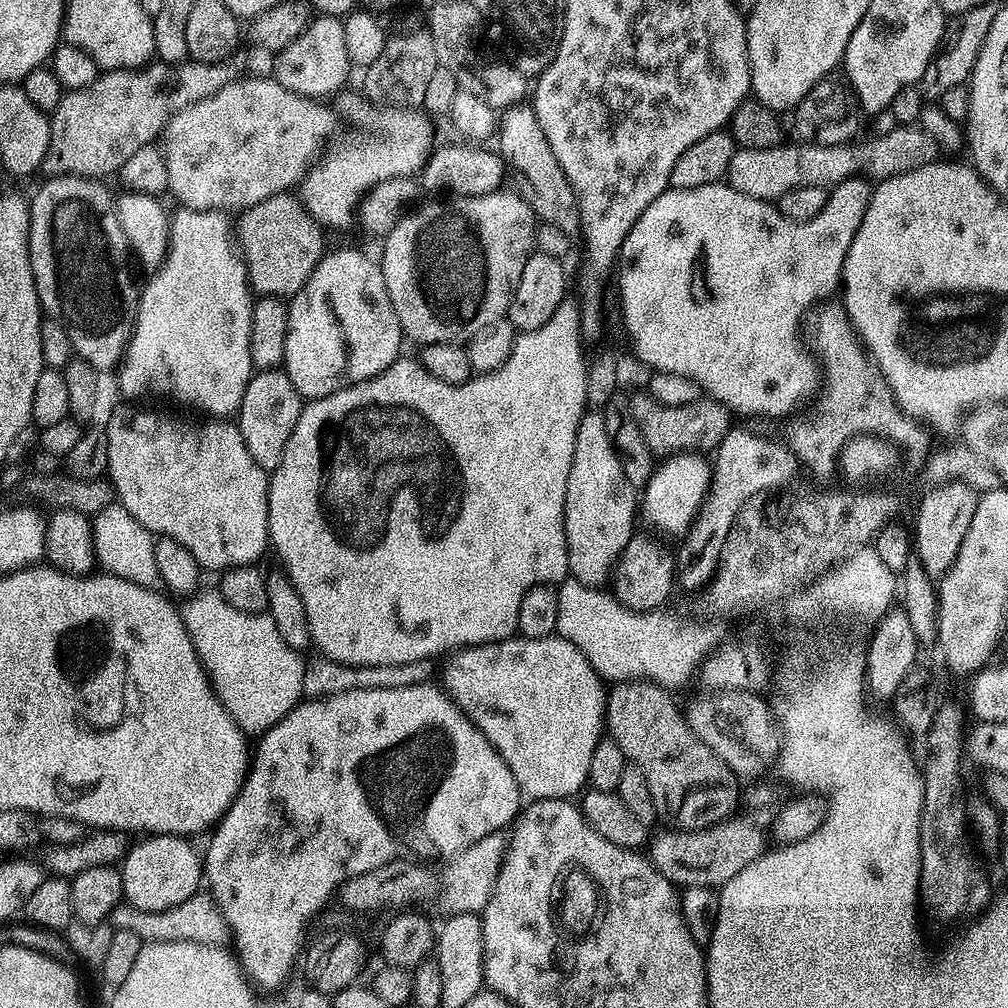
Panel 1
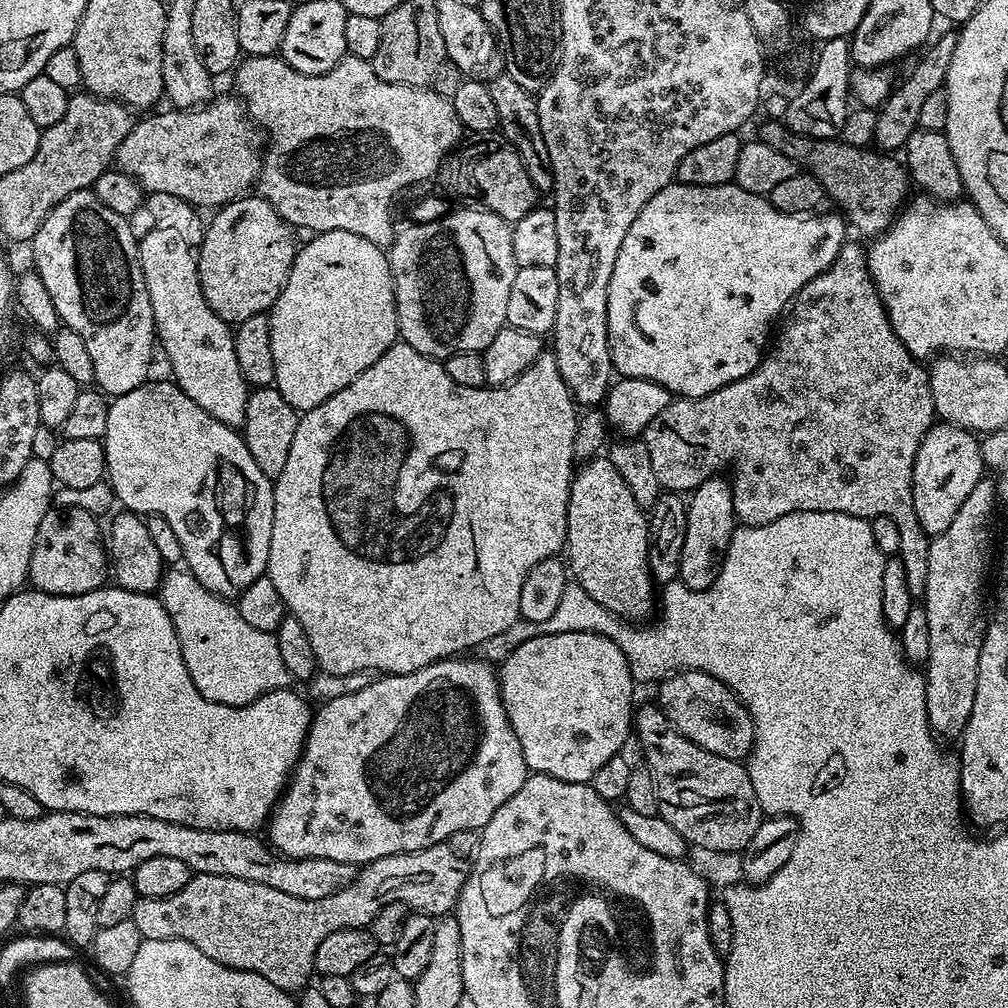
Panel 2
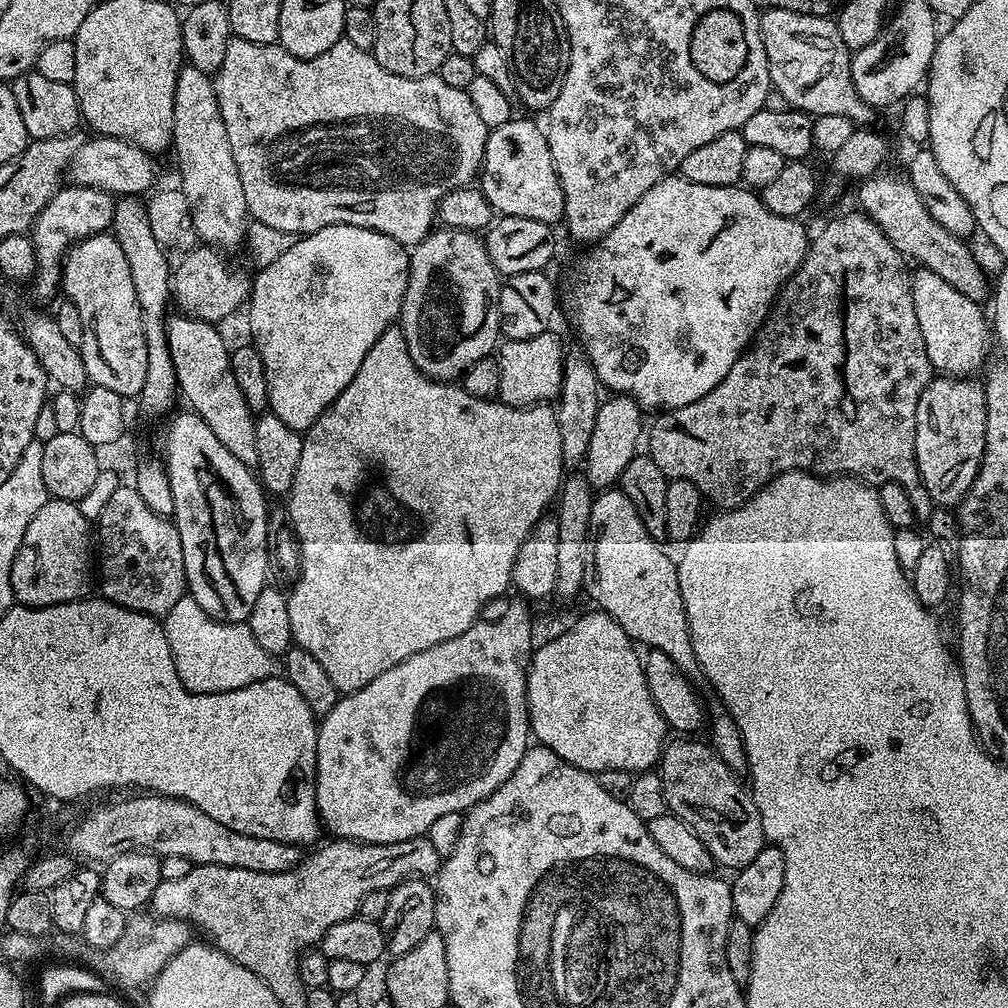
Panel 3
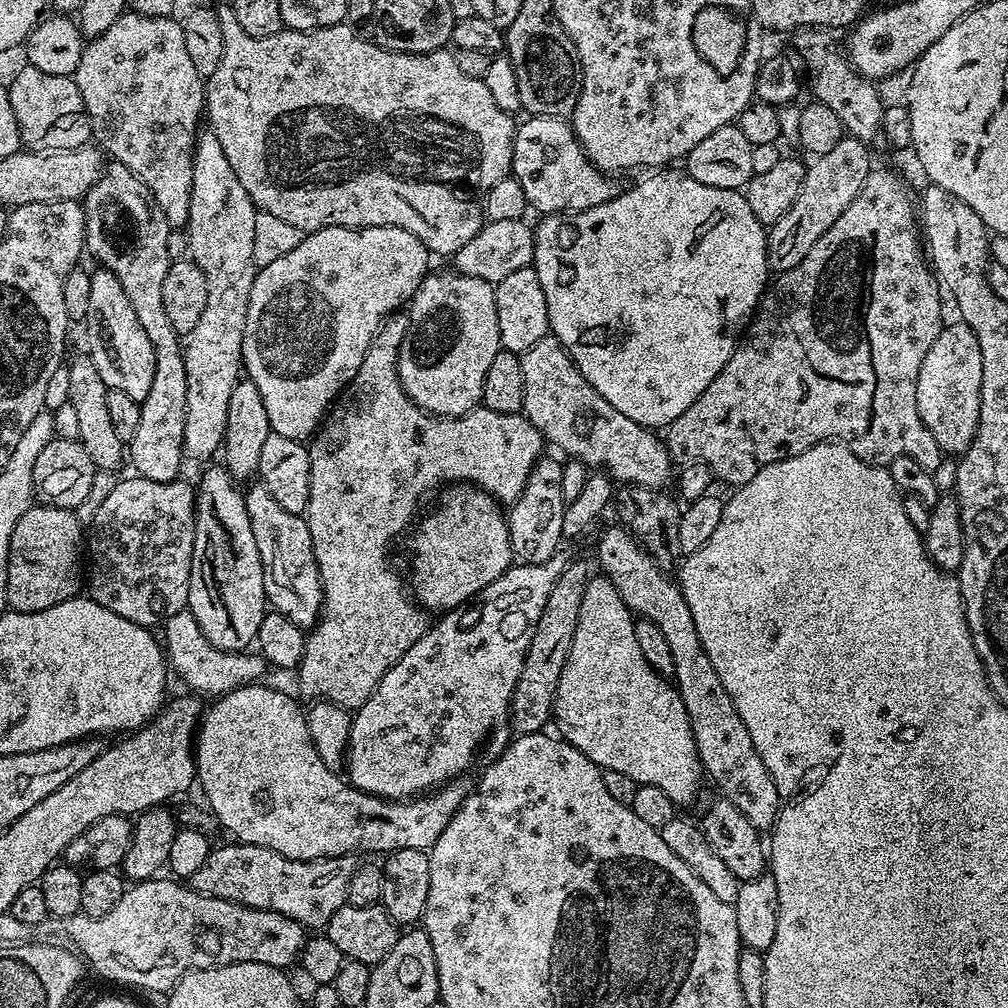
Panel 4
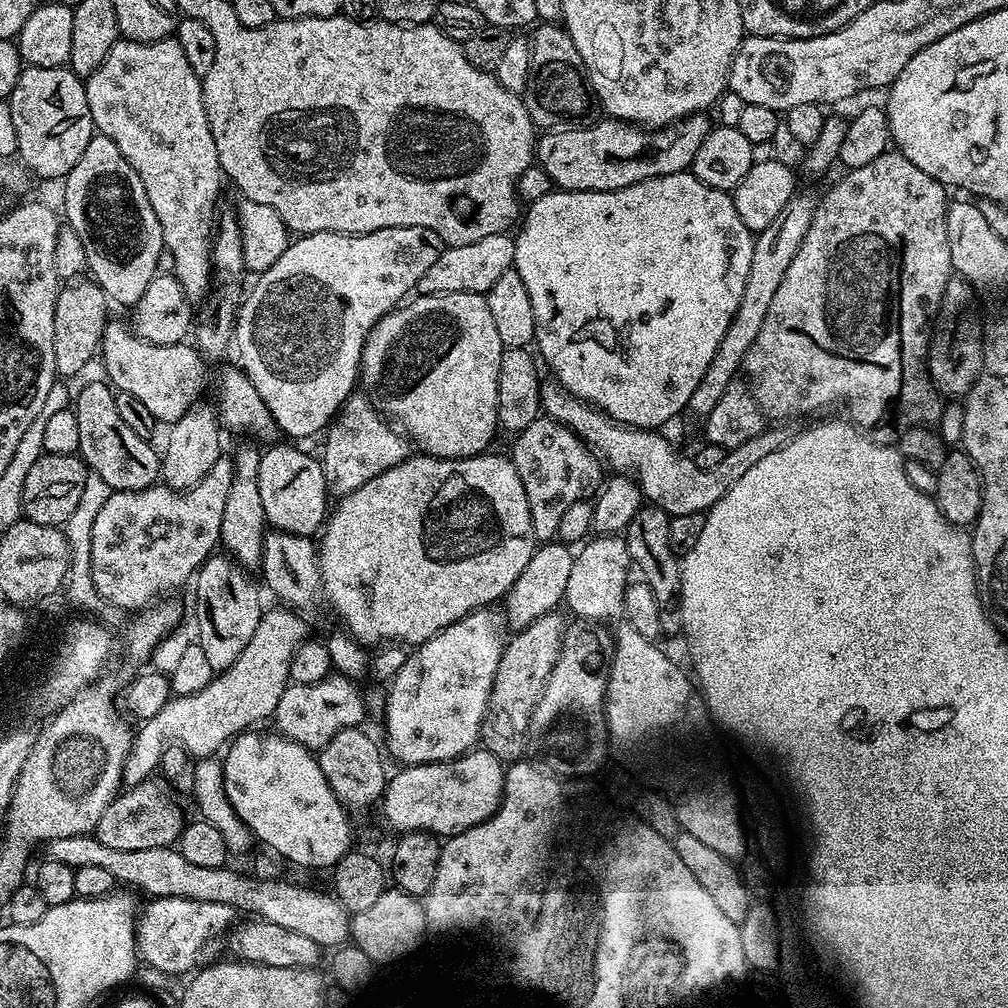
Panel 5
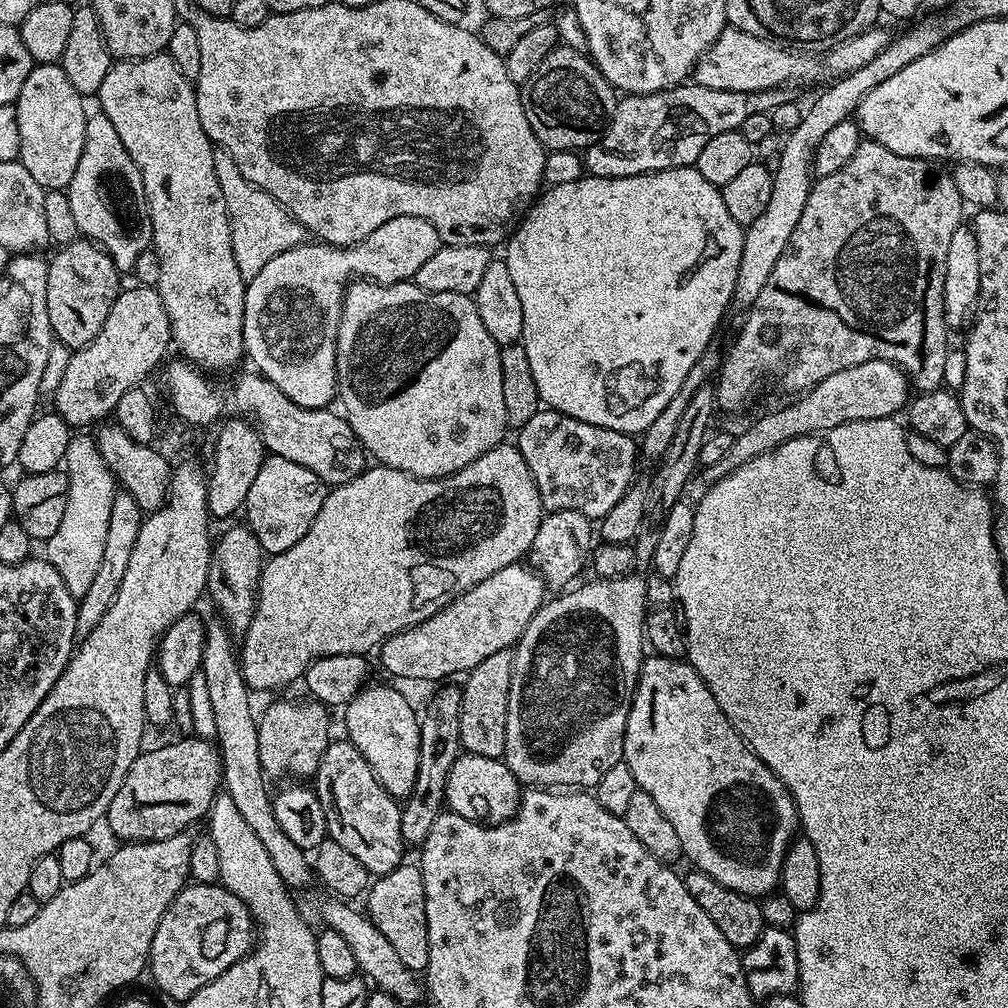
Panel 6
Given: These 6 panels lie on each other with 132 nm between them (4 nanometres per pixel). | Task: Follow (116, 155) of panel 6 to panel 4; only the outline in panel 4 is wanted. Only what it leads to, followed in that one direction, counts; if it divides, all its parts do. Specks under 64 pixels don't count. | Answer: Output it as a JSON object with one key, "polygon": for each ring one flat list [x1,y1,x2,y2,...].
{"polygon":[[115,162,109,163,104,169,104,173,98,178,98,182,94,186,90,186,90,190,82,201,84,209,84,246,87,255,92,255,99,267,104,268,108,272,112,272,118,278,118,282,122,282,122,290,126,290,126,298,130,298,130,306,134,306,134,314,138,314,138,322,142,326,142,330,146,333,146,338,150,338,150,346,154,346,154,382,150,382,150,394,146,394,146,398,140,401,140,413,138,414,138,430,134,430,132,439,127,441,126,456,134,467,135,475,146,478,150,482,170,482,177,479,181,475,180,463,186,460,184,450,184,427,186,426,186,366,184,365,184,349,182,347,181,337,174,330,174,326,170,322,170,318,166,318,166,306,162,302,162,282,166,282,166,274,168,273,168,265,170,263,166,244,167,236,170,233,170,225,168,220,162,214,162,210,154,207,152,203,152,195,148,193,148,188,137,178,130,170,126,170,126,166]]}

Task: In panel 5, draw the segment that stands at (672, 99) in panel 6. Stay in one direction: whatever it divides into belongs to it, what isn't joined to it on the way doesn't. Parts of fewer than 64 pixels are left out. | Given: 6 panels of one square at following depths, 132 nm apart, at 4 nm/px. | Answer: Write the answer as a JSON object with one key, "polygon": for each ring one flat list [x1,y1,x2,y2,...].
{"polygon":[[697,114,684,116,675,120,673,124,666,124,662,128,647,129,638,124,629,124,626,120,611,118,597,119,582,128,561,128,548,130,536,141,535,163,553,180,557,189,566,192,605,192,618,190,626,186,634,186,643,180,655,176,665,176,675,172,687,172,694,162,694,154,698,154,698,146,708,137,710,123,707,115]]}

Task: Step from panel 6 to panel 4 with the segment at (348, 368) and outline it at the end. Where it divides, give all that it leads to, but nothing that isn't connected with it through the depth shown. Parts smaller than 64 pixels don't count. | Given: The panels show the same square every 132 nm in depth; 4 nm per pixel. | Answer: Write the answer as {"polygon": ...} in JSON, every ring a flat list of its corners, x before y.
{"polygon":[[449,270,424,277,420,289,407,309,408,329,402,338,398,354,398,378,406,394,425,412,433,416,461,416,471,412,482,401,482,386,486,386,486,373,490,362,500,352,496,290,493,284,482,278,470,278,466,274]]}

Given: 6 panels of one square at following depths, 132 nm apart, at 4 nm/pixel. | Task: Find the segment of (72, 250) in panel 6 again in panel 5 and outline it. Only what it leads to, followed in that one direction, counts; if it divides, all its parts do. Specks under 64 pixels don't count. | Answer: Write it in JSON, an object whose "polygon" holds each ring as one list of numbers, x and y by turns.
{"polygon":[[81,278,67,286,61,287,56,305,54,306,54,362,57,373,61,377,76,376,88,363,97,359,100,350,100,339,104,333,104,327,110,319,110,301,108,296,91,278]]}

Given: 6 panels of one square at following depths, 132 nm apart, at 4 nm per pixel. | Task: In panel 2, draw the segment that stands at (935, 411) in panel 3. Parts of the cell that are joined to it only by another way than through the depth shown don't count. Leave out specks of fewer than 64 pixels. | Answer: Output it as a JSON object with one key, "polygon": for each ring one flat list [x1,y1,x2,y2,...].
{"polygon":[[933,423,918,446,912,475,914,510,918,514,918,522,922,522,922,530,929,538,942,534,942,530,954,522,954,514,958,514,962,502,966,502,970,490,978,486,985,472,980,440,973,433,954,424]]}

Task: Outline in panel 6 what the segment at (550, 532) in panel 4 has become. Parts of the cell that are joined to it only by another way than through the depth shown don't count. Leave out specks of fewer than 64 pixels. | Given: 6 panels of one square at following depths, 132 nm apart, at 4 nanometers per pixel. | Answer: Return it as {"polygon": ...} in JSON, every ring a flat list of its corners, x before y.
{"polygon":[[541,410,514,437,530,474,538,486,542,506,548,512,574,510,598,522,633,487,638,461,638,444,629,433,578,422,561,412]]}

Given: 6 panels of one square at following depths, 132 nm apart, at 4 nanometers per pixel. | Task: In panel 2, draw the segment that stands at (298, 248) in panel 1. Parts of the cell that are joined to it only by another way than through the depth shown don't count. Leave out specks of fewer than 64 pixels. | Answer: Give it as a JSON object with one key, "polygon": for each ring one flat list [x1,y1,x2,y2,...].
{"polygon":[[245,194,239,200,231,200,224,207,215,209,211,216,212,221,207,221,196,257,202,294,210,310,230,326,246,322,246,318,265,315,278,298,292,269,298,251,297,233,259,194]]}

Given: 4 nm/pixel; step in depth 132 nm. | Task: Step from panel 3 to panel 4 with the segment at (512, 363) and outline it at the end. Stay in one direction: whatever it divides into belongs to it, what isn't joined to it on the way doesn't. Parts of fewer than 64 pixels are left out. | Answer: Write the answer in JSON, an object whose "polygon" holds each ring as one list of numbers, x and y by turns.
{"polygon":[[549,334,538,338,538,342,530,346,530,350,522,353,520,365,524,403,522,414,540,431,549,445,557,444,565,452,565,457,580,460,589,469,603,470,621,485,637,484,657,490,669,487,674,476,674,461,668,452,667,443,661,437,659,440,656,437,659,435,653,429,642,428,638,422,634,422,634,418,626,418,626,414,614,410,614,406,610,406,610,402,606,402,606,398,602,398,602,394,598,394,598,390,594,390,590,382,586,382,586,378,580,373,580,367,572,361,572,355,565,350,562,342,558,342,556,336]]}

